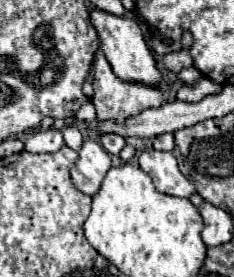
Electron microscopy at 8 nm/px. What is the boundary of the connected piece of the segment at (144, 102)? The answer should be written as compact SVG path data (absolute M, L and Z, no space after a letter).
M96 51L96 55L94 55L94 83L92 85L94 85L92 103L94 103L98 119L112 119L112 121L122 123L126 117L138 115L150 107L160 107L164 101L162 89L158 85L148 87L146 83L124 83L122 79L118 79L102 51Z

